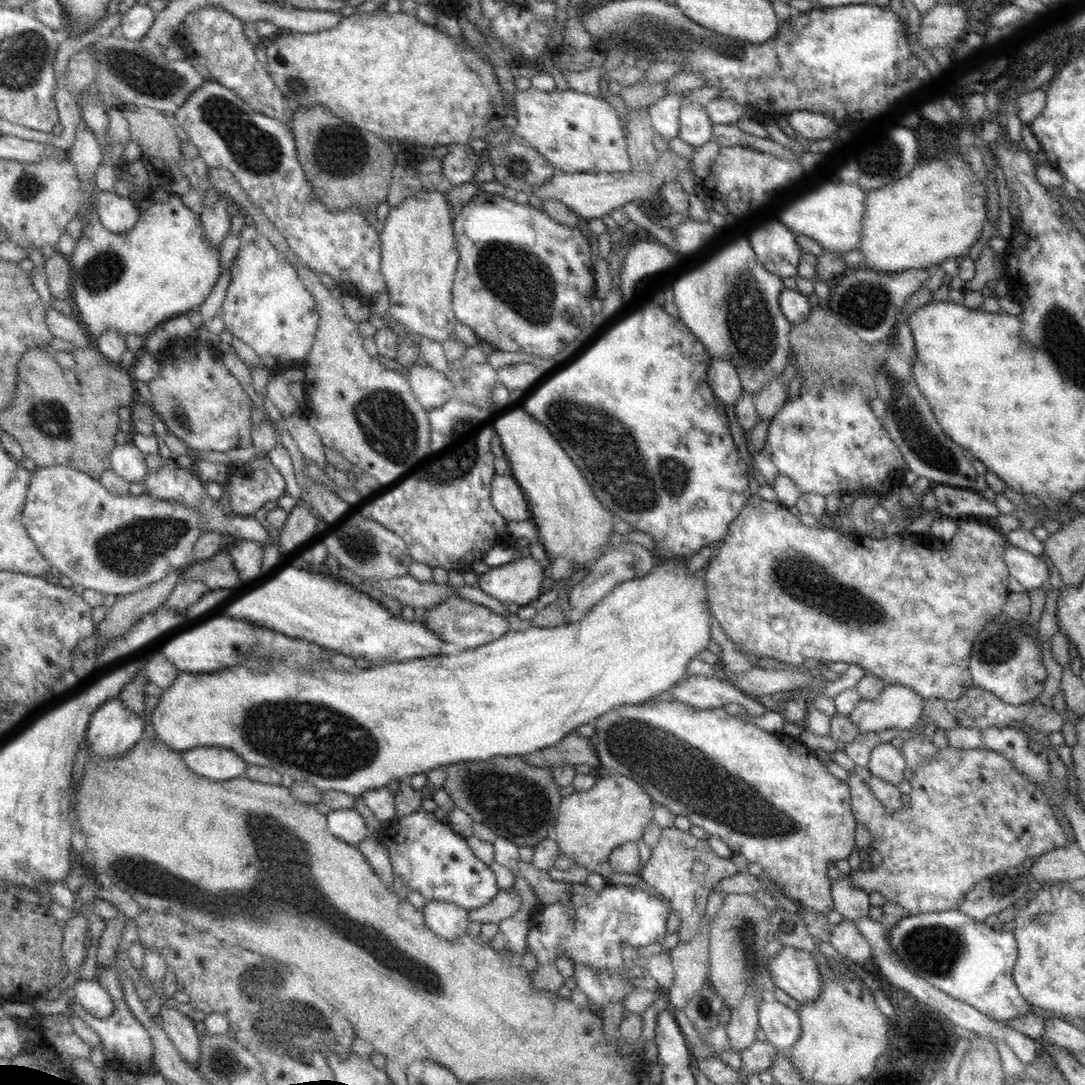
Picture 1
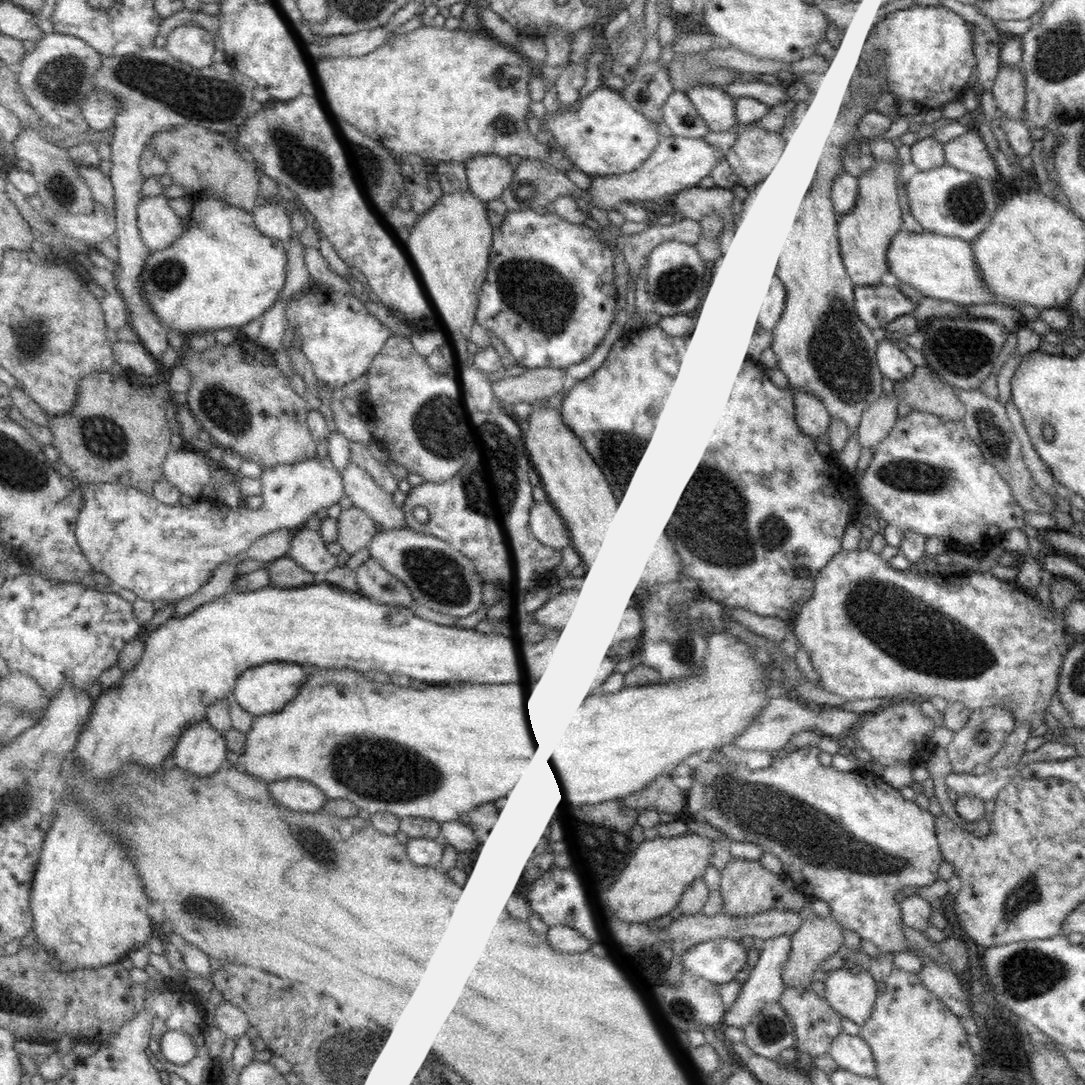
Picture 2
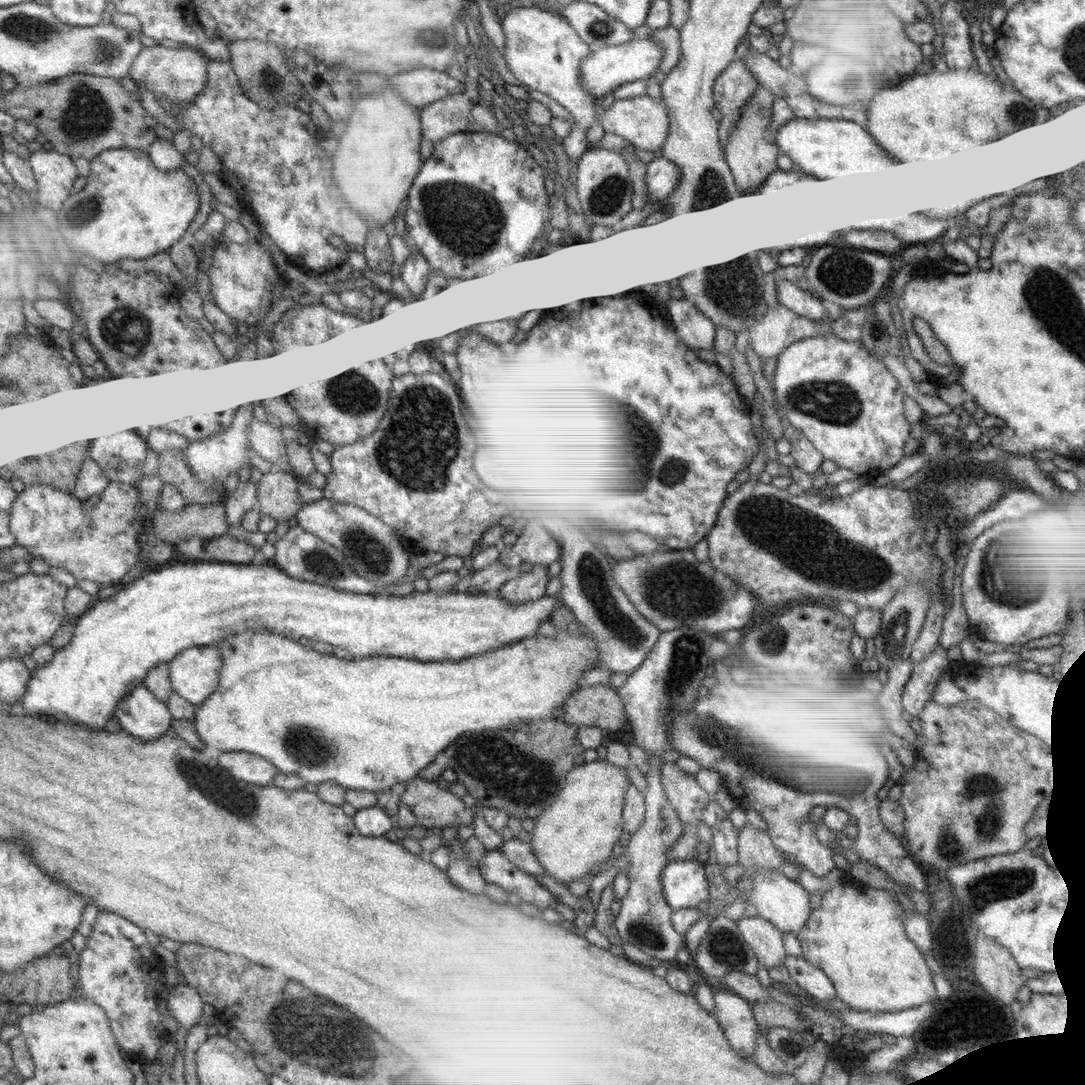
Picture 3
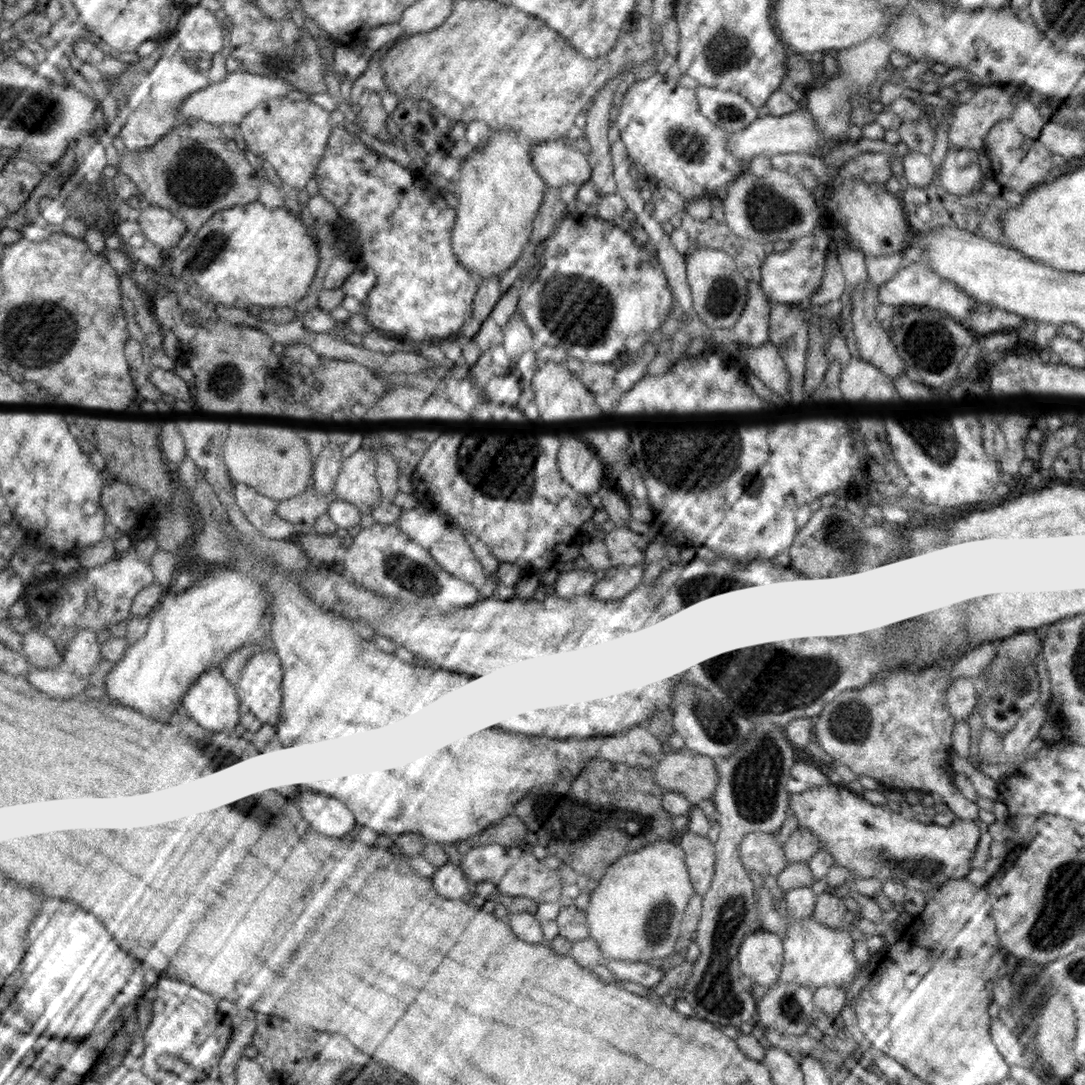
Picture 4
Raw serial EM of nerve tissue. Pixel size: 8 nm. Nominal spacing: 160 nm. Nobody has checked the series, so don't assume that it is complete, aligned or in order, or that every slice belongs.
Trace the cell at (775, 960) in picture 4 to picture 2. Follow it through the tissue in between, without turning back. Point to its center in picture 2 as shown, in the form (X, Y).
(719, 959)

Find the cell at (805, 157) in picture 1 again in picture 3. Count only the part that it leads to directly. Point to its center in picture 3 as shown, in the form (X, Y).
(750, 159)

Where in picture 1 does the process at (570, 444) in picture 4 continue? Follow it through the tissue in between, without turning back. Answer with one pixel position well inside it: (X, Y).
(507, 498)

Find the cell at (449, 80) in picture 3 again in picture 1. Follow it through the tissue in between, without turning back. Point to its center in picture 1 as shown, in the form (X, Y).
(459, 167)

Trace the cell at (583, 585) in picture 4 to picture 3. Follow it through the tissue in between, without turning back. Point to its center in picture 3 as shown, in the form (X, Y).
(490, 579)

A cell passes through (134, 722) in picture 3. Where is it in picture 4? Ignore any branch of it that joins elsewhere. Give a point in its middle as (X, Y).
(212, 701)

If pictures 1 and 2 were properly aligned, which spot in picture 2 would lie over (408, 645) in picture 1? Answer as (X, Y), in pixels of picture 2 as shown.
(481, 670)

